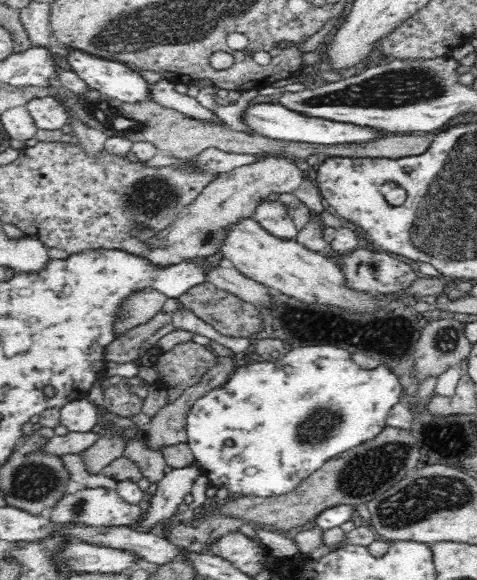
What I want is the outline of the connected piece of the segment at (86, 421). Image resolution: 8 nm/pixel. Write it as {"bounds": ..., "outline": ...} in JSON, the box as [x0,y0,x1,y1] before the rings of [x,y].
{"bounds":[58,398,98,433],"outline":[[[86,398],[76,399],[58,408],[61,425],[69,432],[87,433],[98,423],[95,407]]]}

